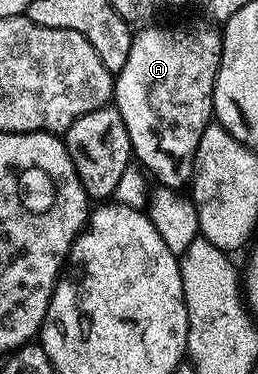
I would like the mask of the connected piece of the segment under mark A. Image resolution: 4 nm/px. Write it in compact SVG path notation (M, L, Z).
M156 26L141 29L132 37L126 66L114 76L114 107L122 114L122 122L126 122L133 157L152 176L156 175L163 187L180 190L193 179L199 139L214 116L212 95L220 65L222 36L208 28L201 32L171 32L168 28L152 27Z

